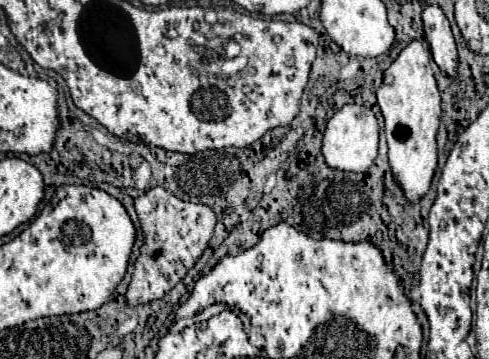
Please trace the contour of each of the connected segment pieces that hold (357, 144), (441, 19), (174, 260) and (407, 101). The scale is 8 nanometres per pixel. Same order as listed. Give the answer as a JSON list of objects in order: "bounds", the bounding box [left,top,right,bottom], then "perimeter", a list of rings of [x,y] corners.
[{"bounds":[322,104,378,172],"perimeter":[[[348,104],[338,110],[328,120],[322,142],[322,154],[330,168],[344,172],[366,172],[378,154],[378,122],[374,112],[358,104]]]},{"bounds":[422,6,458,78],"perimeter":[[[440,6],[424,8],[422,20],[424,20],[424,34],[430,44],[434,62],[446,76],[456,78],[458,76],[458,50],[456,50],[456,42],[450,30],[450,22],[446,20]]]},{"bounds":[126,186,216,306],"perimeter":[[[156,186],[144,196],[138,196],[134,206],[140,216],[146,240],[136,260],[136,270],[126,292],[126,300],[132,306],[148,304],[170,292],[208,248],[216,226],[216,216],[208,206],[182,202],[176,196],[168,194],[162,186]]]},{"bounds":[378,40,440,204],"perimeter":[[[414,40],[384,74],[380,86],[378,104],[386,120],[386,140],[388,140],[388,162],[392,176],[404,192],[410,204],[418,204],[430,190],[432,176],[438,164],[436,132],[440,126],[440,92],[430,68],[430,54]]]}]

